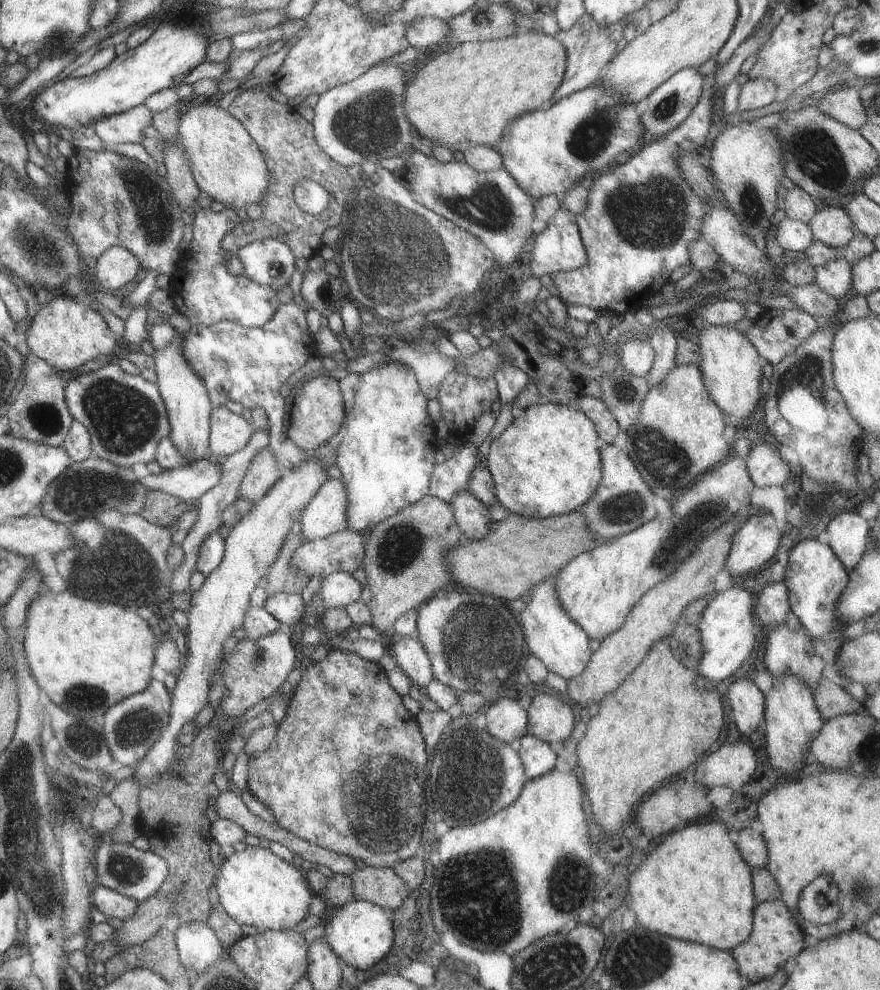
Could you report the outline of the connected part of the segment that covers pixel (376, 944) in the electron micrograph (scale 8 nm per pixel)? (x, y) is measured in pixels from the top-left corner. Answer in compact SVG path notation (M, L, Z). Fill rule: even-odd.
M349 900L345 905L328 910L322 923L327 946L340 961L353 966L357 972L371 968L393 946L392 911L365 900Z

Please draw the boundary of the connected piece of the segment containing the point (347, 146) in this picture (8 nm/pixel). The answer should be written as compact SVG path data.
M377 64L357 78L319 95L317 102L312 106L313 120L310 123L317 146L328 158L343 167L361 165L364 161L378 166L381 159L401 155L404 151L408 153L415 134L405 117L402 101L403 90L410 77L411 73L399 70L395 64Z

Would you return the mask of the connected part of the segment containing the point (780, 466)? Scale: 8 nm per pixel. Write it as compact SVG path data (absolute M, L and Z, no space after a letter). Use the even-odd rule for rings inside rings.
M770 443L752 446L744 461L754 487L781 486L789 478L787 463Z

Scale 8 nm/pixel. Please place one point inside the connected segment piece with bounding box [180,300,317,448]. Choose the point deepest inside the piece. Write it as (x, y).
(247, 365)

